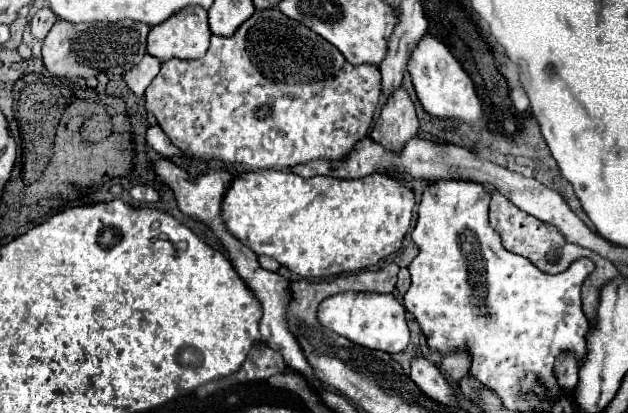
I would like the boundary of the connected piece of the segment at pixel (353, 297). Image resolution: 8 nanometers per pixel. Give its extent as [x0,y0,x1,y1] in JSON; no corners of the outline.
[318,292,410,354]

